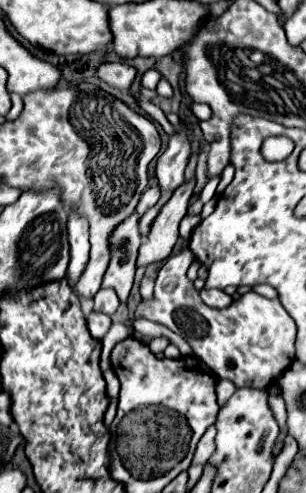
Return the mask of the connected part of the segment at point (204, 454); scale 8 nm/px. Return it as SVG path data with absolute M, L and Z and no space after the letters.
M208 427L208 431L202 435L202 439L200 439L198 447L196 447L192 465L206 464L206 461L208 461L215 450L214 437L216 437L216 427Z

